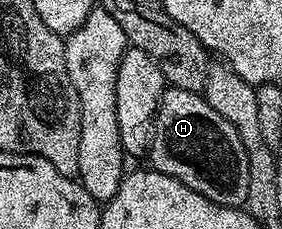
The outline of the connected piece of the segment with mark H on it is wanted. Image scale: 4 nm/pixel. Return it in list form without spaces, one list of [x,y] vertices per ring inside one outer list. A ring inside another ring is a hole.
[[[164,87],[163,97],[159,99],[159,115],[155,117],[155,135],[151,137],[150,160],[150,167],[154,171],[183,181],[189,190],[199,192],[212,204],[237,209],[246,205],[249,194],[249,158],[241,142],[241,134],[237,134],[235,127],[221,118],[221,114],[217,114],[217,110],[213,110],[213,106],[209,106],[207,99],[198,92]]]

